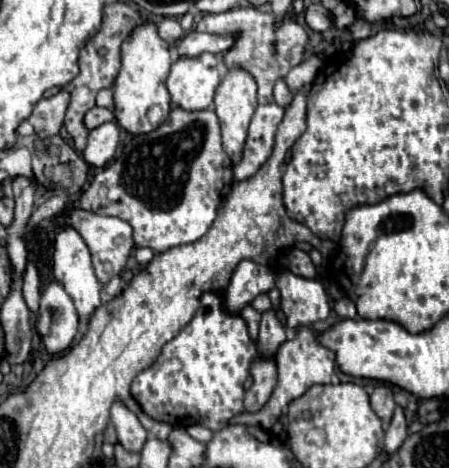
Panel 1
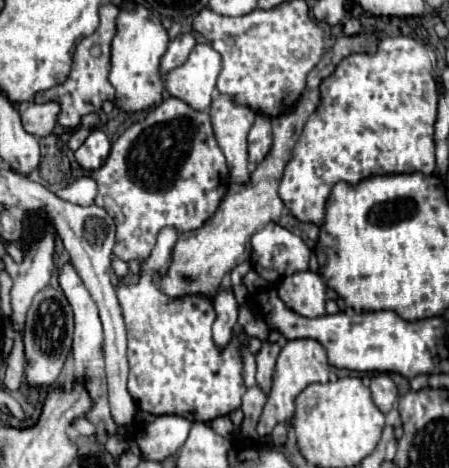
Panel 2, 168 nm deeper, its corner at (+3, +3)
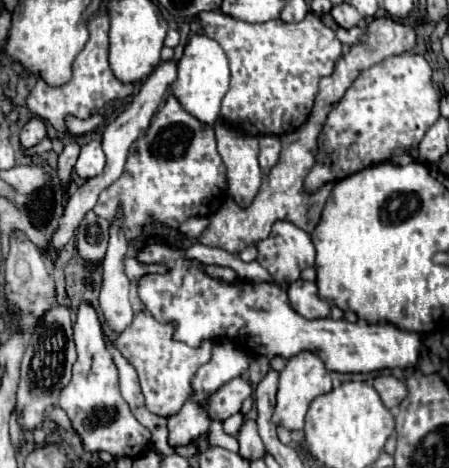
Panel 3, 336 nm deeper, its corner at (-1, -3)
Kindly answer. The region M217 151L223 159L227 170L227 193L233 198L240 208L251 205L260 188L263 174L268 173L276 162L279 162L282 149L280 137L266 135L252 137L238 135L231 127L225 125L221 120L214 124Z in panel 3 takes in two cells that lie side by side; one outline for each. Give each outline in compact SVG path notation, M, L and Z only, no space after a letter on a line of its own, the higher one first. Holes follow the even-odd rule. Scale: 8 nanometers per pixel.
M221 120L214 124L214 133L216 136L217 151L219 151L227 170L228 197L233 198L240 208L247 208L255 199L263 177L258 161L260 151L258 137L238 135Z
M266 135L258 137L260 151L258 161L263 174L268 173L276 162L279 162L280 152L282 149L280 137L275 135Z

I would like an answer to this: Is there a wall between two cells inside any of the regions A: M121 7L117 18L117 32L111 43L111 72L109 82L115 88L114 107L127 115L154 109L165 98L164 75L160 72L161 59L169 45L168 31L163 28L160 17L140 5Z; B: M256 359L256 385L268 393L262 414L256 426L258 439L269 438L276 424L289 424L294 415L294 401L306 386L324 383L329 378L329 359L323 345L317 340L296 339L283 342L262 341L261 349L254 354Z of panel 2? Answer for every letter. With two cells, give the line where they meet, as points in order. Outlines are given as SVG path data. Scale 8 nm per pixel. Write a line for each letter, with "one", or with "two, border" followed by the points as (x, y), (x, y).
A: one
B: two, border (282, 344), (276, 356), (269, 392)

